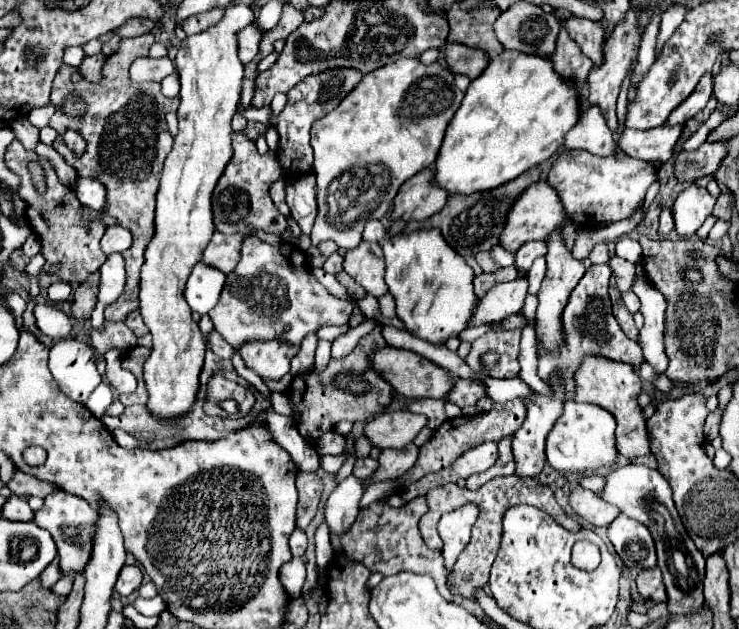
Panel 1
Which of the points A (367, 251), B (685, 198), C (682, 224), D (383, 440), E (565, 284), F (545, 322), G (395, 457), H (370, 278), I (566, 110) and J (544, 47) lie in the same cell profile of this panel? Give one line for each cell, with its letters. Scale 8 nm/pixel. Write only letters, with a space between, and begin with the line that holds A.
A H
B C
D
E F
G
I
J

